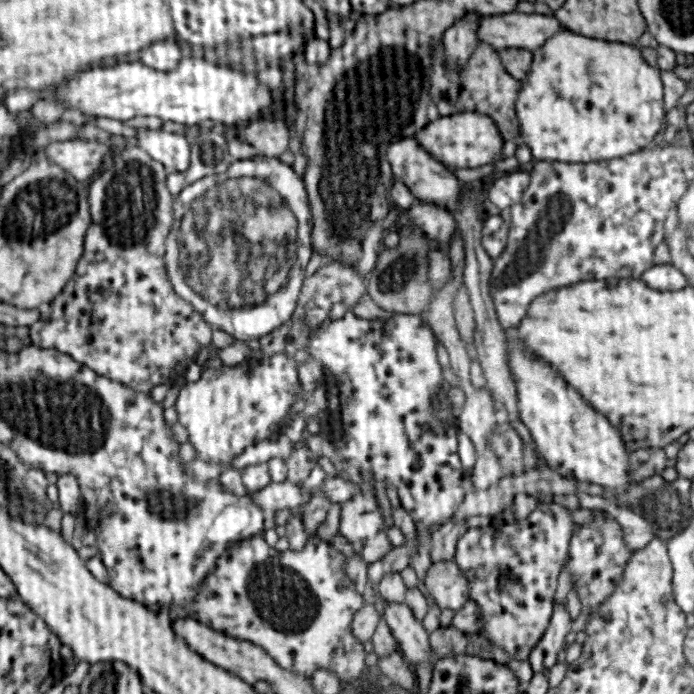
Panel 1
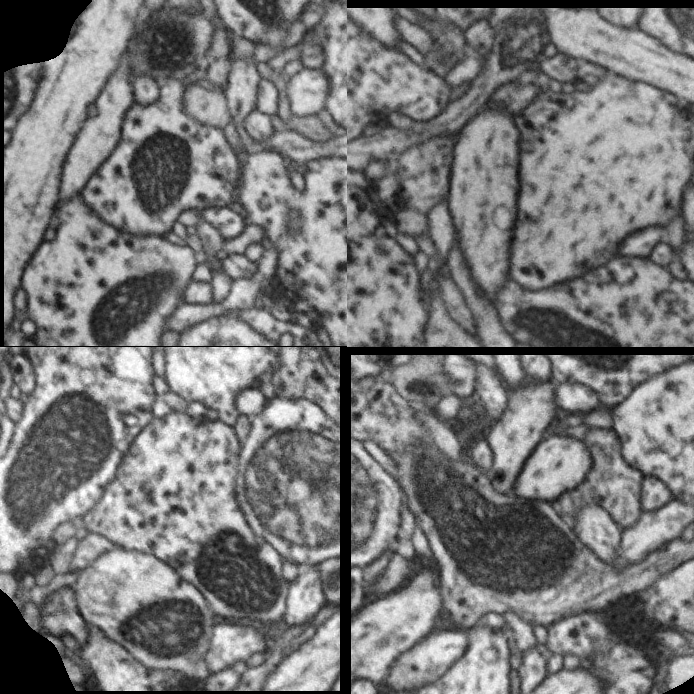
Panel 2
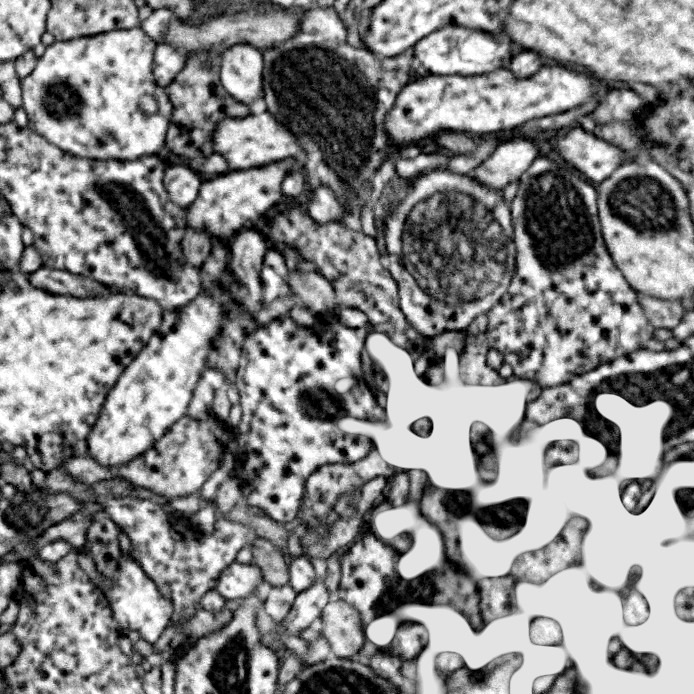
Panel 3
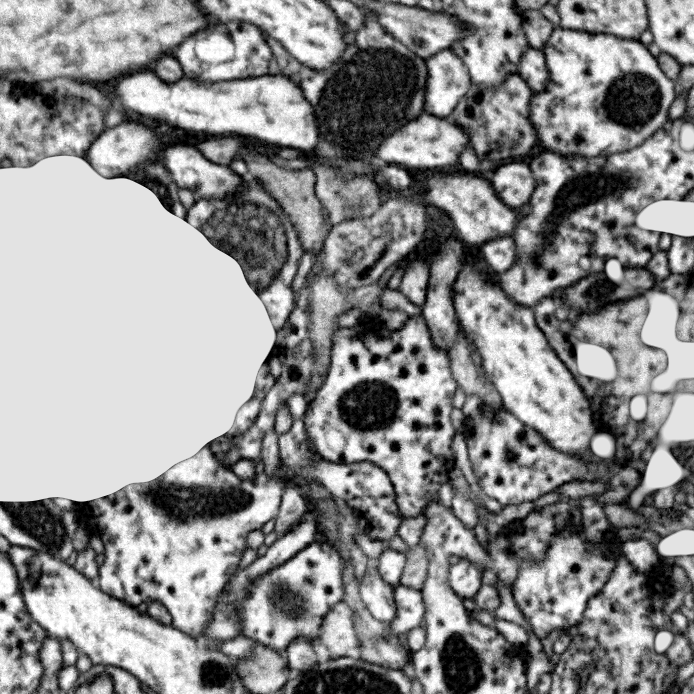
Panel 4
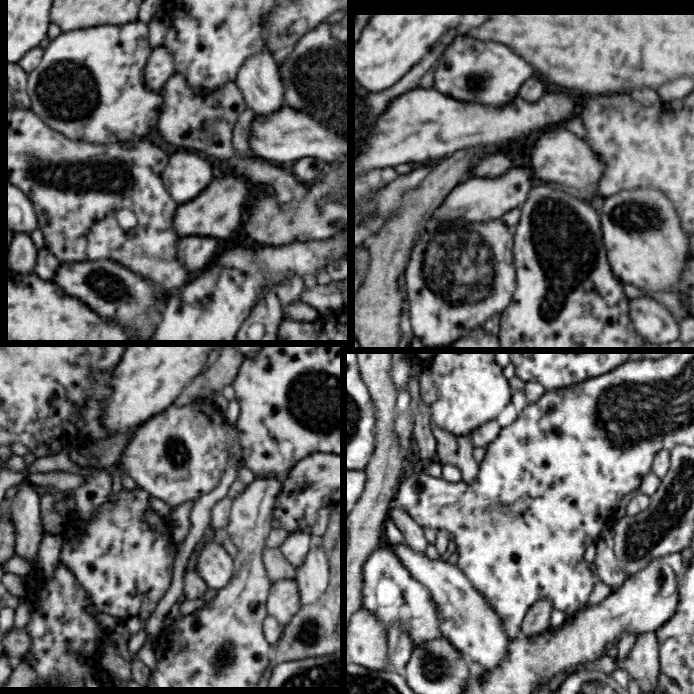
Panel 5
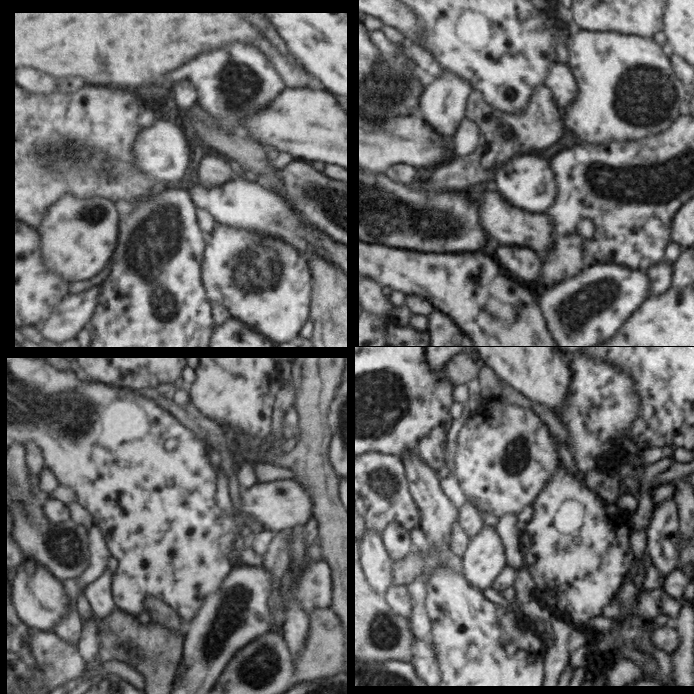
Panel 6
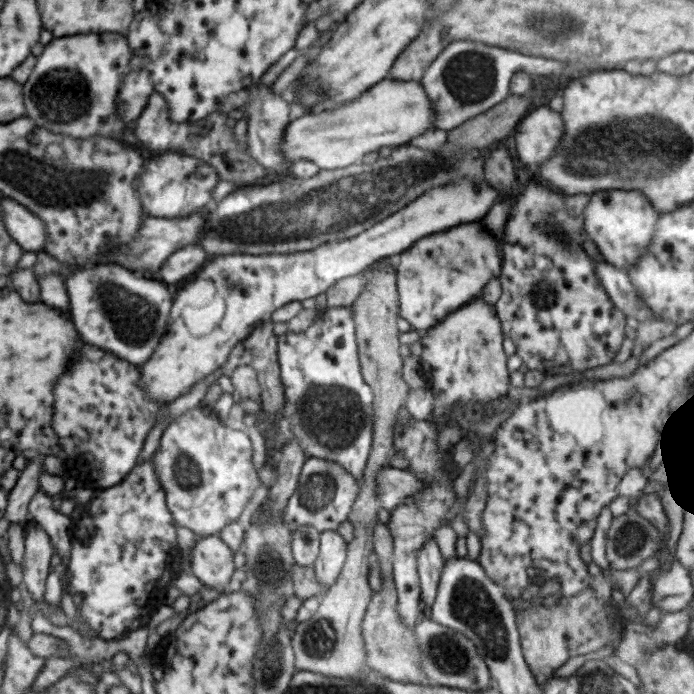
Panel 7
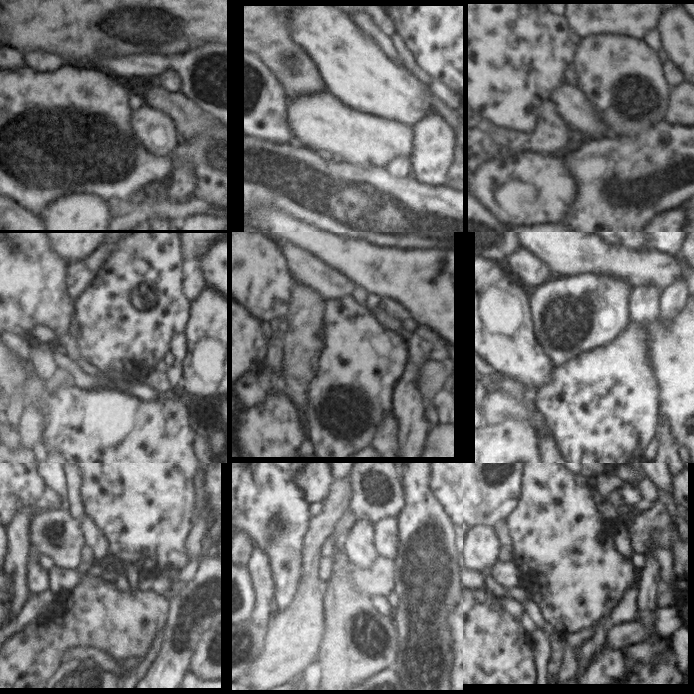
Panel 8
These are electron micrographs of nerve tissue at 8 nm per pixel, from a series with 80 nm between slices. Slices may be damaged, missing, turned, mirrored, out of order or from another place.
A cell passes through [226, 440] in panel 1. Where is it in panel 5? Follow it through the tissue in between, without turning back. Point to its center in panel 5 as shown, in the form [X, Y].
[463, 387]

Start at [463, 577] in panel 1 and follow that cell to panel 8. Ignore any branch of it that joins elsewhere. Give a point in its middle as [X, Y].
[481, 547]

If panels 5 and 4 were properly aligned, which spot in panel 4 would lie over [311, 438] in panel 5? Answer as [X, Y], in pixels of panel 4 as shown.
[374, 446]

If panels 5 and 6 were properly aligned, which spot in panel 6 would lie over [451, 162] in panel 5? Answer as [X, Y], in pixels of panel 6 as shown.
[264, 159]

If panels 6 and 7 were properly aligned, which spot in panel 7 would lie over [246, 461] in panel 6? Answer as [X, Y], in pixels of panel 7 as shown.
[454, 451]

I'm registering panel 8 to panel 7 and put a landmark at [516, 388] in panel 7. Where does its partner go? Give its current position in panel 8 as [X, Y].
[172, 389]

